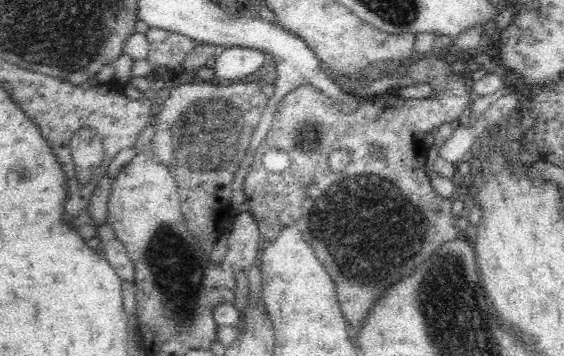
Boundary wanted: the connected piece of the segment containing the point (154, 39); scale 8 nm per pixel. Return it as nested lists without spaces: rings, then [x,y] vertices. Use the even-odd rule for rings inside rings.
[[[150,28],[145,34],[149,43],[146,60],[153,66],[175,67],[195,48],[195,42],[185,35]]]

